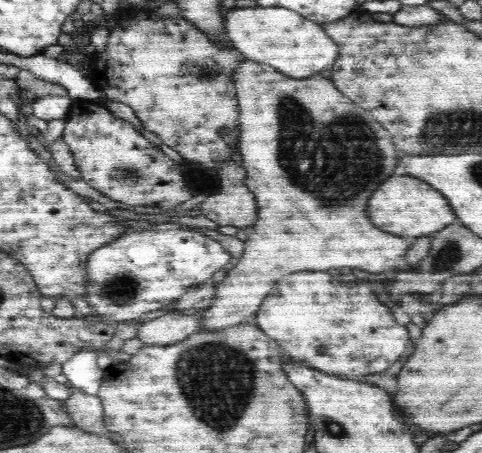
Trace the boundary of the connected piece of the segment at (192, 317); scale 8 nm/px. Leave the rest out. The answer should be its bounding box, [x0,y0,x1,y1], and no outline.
[138,312,201,345]

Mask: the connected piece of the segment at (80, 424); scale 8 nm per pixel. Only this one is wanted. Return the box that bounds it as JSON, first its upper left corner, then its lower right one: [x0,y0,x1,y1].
[63,389,110,436]

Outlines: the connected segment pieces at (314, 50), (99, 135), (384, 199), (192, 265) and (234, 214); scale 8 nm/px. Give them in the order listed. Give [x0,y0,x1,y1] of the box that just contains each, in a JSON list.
[[226,6,336,79],[62,109,193,208],[368,174,458,239],[85,222,231,324],[202,159,258,229]]

